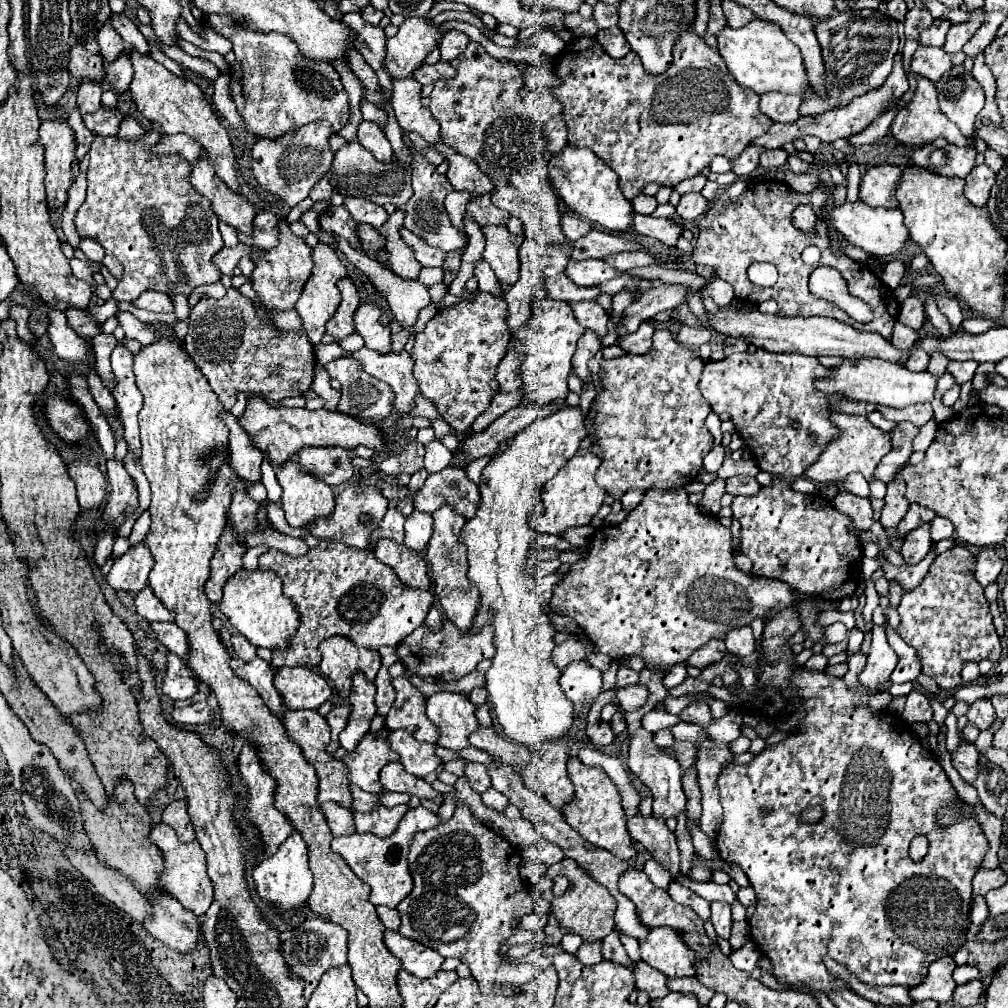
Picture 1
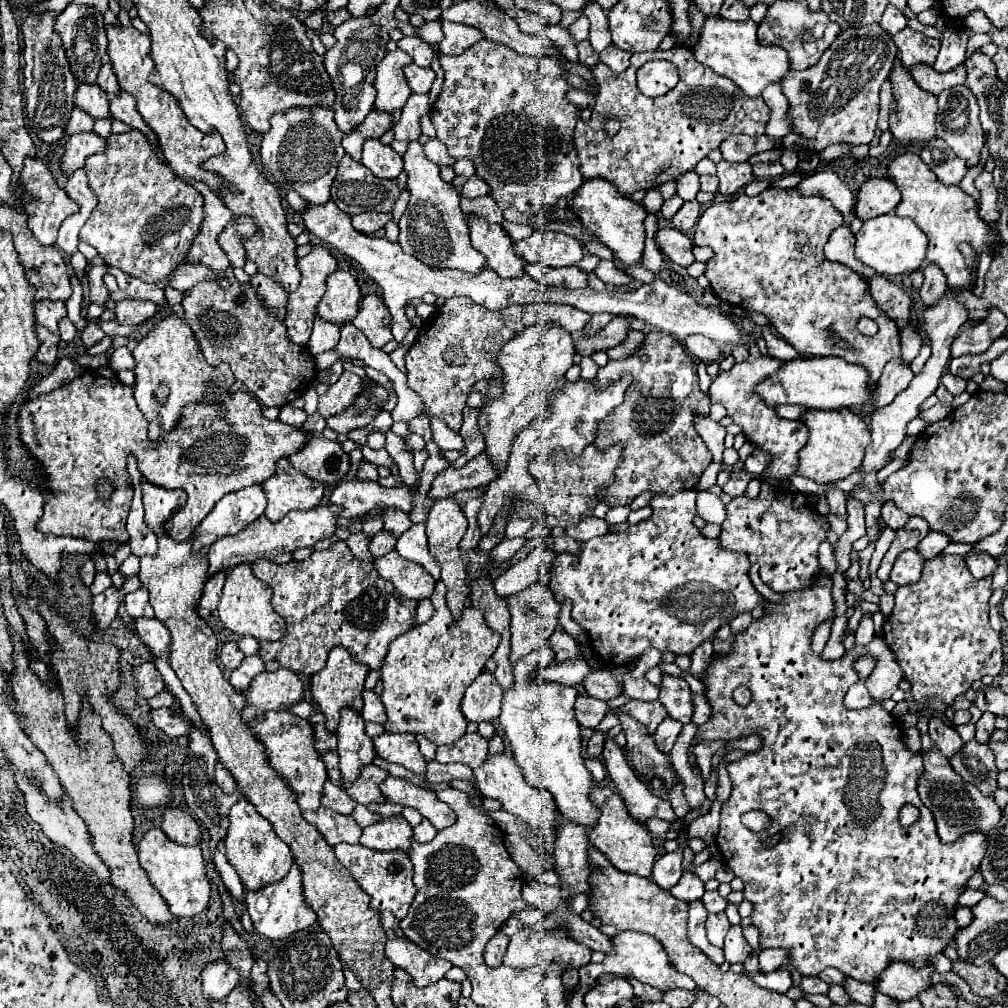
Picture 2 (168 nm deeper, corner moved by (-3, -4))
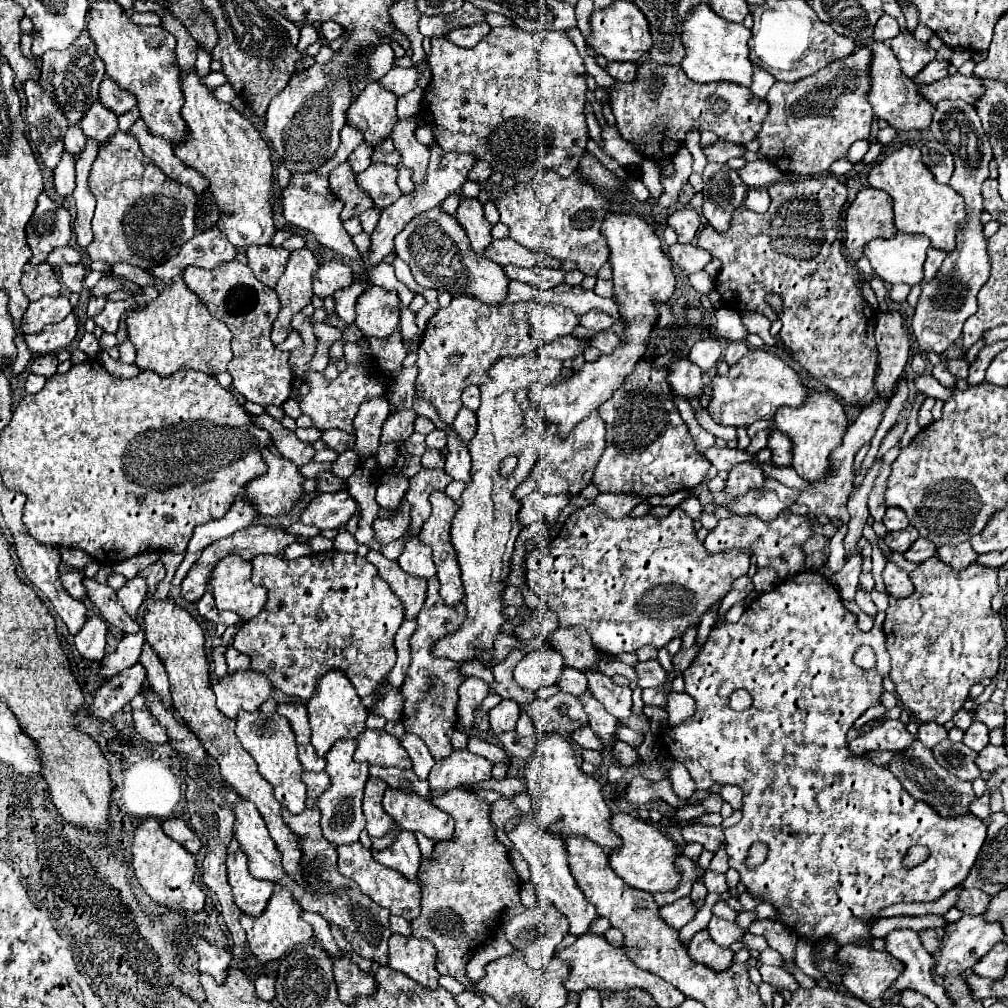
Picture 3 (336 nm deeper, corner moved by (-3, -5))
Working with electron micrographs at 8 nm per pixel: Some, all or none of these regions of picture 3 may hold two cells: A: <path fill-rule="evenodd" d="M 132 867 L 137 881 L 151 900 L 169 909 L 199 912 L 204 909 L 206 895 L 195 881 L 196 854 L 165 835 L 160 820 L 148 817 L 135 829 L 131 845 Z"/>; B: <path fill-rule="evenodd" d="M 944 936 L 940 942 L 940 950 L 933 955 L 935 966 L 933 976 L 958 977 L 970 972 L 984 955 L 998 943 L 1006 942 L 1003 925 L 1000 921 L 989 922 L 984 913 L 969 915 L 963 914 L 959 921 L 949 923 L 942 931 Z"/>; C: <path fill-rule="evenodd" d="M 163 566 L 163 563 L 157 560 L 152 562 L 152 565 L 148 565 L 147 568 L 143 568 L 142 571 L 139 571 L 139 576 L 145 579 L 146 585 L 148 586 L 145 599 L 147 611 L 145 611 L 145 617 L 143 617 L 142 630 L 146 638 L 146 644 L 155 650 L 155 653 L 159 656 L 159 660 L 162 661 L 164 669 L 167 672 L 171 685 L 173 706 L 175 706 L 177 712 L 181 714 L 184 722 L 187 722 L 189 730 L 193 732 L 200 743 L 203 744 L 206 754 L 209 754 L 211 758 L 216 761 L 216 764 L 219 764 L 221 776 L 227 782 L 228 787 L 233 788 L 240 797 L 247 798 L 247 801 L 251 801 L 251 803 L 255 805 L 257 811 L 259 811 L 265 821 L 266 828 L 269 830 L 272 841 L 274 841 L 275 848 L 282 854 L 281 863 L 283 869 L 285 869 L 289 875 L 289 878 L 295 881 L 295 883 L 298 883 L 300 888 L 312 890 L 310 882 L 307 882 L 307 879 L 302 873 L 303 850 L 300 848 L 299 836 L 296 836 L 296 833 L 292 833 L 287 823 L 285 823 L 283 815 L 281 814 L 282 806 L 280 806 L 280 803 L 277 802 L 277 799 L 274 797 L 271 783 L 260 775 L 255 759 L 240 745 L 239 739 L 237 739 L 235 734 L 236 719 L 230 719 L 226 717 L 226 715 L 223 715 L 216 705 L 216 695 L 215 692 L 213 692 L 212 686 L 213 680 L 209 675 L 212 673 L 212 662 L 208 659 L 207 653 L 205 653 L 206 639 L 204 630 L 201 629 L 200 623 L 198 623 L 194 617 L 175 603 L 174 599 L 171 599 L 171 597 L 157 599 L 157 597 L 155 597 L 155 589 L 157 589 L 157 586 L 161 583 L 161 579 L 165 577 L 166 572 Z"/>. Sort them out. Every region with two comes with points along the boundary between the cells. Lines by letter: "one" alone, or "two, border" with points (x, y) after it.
A: one
B: one
C: one

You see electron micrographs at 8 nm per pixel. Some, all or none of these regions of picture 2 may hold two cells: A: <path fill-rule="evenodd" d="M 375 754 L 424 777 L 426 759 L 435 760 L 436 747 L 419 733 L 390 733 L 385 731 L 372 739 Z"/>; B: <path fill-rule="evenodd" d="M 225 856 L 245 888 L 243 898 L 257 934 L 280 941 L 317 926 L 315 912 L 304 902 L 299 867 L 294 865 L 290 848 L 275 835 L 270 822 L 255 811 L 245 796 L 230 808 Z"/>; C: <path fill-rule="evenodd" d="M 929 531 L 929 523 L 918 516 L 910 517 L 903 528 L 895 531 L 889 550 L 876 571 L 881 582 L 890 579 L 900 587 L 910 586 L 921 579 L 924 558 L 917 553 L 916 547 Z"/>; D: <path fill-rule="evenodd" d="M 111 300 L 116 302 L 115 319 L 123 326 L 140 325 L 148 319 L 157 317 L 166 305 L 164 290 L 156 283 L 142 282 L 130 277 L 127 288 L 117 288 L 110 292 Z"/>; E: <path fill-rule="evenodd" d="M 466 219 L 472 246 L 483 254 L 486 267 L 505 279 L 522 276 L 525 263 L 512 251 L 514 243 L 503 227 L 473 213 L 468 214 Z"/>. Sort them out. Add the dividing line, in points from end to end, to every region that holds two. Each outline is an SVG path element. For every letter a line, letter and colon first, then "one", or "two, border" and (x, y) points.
A: two, border (414, 733), (413, 735), (420, 753), (426, 758)
B: two, border (293, 864), (282, 878), (269, 883), (261, 889), (245, 891)
C: two, border (915, 549), (906, 549), (894, 560), (889, 573), (890, 578)
D: two, border (116, 302), (126, 298), (145, 299), (152, 301), (159, 309)
E: one

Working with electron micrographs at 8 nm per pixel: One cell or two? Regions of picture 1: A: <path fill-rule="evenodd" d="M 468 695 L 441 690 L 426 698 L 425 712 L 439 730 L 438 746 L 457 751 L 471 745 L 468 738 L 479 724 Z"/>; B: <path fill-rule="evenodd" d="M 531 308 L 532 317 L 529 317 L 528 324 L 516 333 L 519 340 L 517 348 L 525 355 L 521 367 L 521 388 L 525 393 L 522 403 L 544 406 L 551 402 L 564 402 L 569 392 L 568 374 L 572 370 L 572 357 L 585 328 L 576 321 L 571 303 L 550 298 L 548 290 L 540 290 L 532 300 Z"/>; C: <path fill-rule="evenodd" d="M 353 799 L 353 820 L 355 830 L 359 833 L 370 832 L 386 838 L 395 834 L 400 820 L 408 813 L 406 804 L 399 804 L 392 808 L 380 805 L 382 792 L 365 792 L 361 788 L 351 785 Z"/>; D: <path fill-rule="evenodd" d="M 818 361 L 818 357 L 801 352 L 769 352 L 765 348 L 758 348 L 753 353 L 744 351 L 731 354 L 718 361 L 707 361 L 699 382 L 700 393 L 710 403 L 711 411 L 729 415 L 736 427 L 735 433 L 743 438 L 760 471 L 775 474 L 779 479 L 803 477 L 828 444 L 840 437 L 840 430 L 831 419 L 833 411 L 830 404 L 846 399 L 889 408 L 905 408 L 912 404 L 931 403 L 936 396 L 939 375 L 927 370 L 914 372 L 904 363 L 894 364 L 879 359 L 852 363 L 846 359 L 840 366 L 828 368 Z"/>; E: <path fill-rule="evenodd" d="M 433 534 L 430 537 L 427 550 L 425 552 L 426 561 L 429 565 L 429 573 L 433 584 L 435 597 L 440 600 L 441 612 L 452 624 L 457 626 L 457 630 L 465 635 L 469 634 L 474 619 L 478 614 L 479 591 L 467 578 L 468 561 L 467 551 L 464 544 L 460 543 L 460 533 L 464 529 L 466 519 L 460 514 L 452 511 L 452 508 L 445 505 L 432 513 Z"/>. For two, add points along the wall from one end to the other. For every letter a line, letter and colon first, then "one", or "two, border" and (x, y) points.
A: one
B: one
C: two, border (380, 806), (378, 805), (369, 812), (353, 811)
D: two, border (833, 368), (829, 374), (820, 379), (815, 385), (821, 391), (838, 392), (845, 398)
E: one

